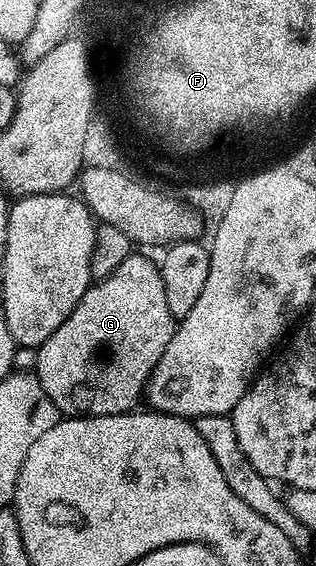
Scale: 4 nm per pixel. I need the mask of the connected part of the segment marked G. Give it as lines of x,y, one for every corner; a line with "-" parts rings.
140,251
128,254
108,277
99,278
89,285
82,299
70,315
36,350
34,370
46,395
55,403
61,414
68,417
101,417
135,410
146,393
152,368
162,359
170,339
176,333
177,318
170,315
166,303
166,287
162,283
160,266
155,260
143,257

